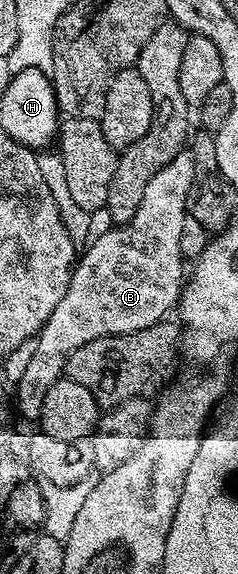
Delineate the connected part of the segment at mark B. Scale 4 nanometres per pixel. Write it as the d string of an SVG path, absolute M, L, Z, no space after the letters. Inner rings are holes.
M187 151L175 155L167 167L163 167L147 183L143 191L143 199L139 203L139 211L126 225L109 227L106 233L92 238L84 246L85 254L76 258L71 275L71 283L67 287L67 295L59 299L55 311L51 311L51 319L37 334L28 350L29 358L17 377L16 412L21 412L25 421L40 422L43 411L43 399L47 391L56 381L62 380L67 359L83 343L91 343L100 337L114 337L120 333L138 333L151 327L156 321L164 321L170 316L169 308L176 306L181 299L183 282L187 277L187 265L179 251L179 234L183 231L183 219L187 216L187 198L191 191L191 183L195 177L195 163Z

